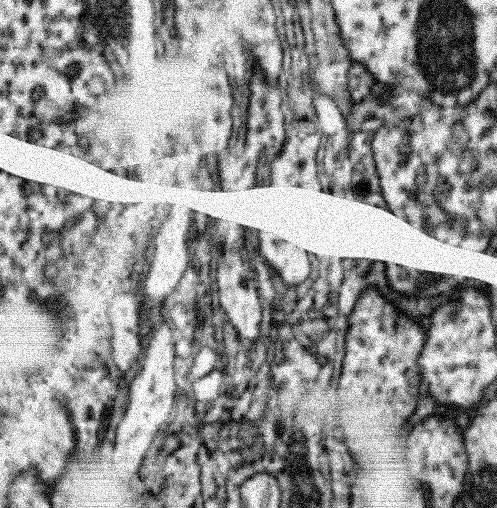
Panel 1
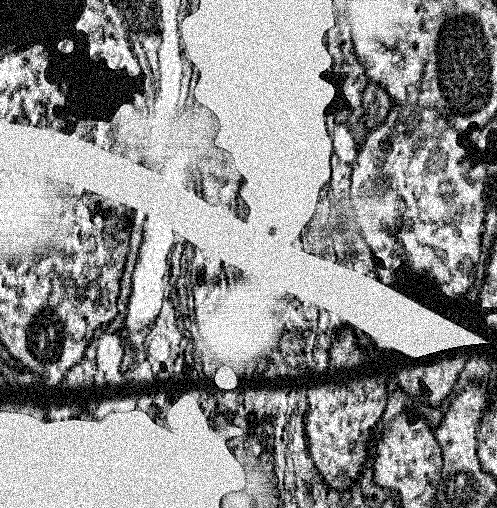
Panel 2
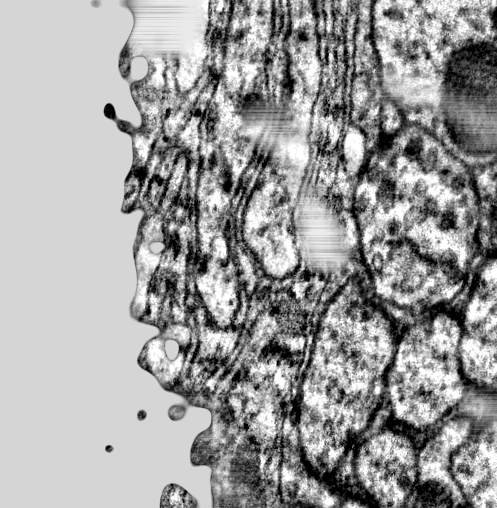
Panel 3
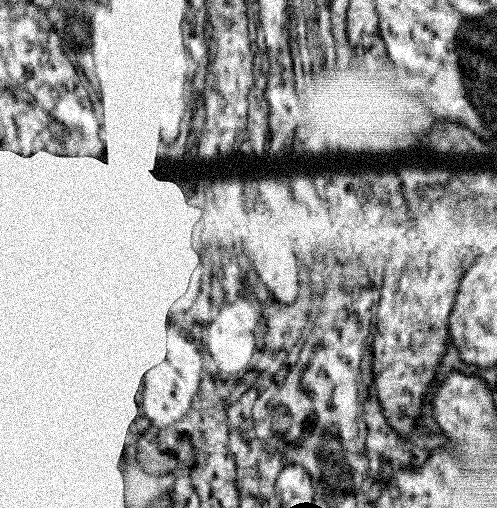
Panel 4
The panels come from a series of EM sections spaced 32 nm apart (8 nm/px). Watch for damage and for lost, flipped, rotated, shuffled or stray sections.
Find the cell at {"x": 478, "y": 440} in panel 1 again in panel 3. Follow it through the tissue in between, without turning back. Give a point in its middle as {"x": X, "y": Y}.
{"x": 436, "y": 507}

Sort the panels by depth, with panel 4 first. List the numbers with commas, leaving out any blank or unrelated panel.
4, 3, 1, 2

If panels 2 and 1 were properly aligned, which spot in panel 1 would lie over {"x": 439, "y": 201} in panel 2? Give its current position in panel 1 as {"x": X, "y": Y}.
{"x": 460, "y": 170}

